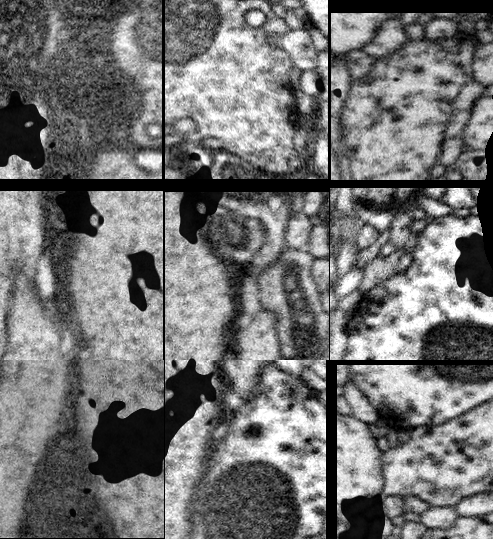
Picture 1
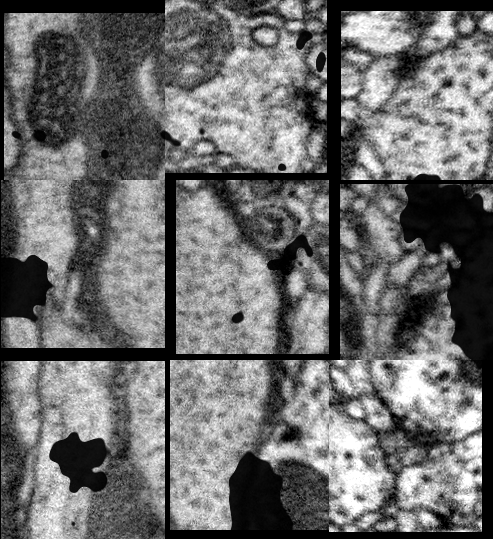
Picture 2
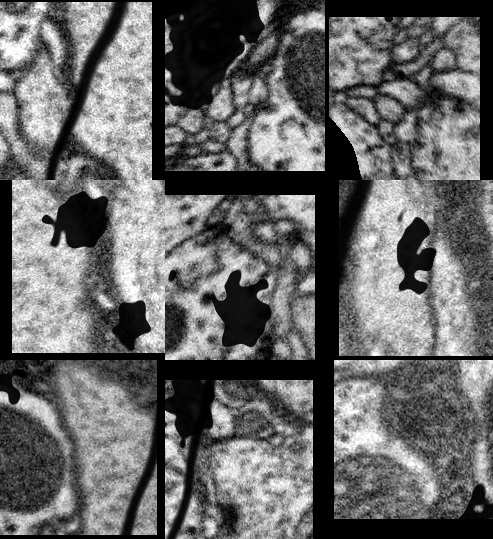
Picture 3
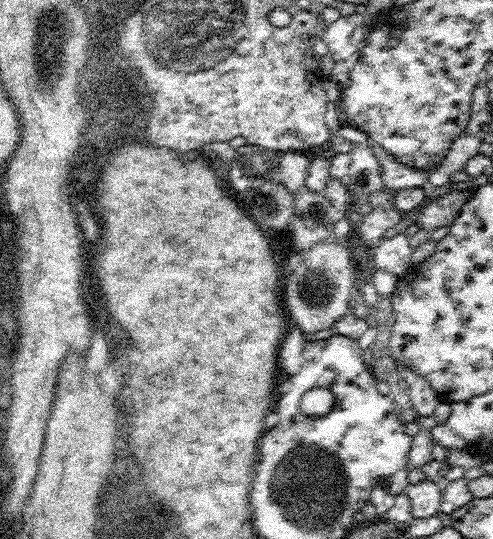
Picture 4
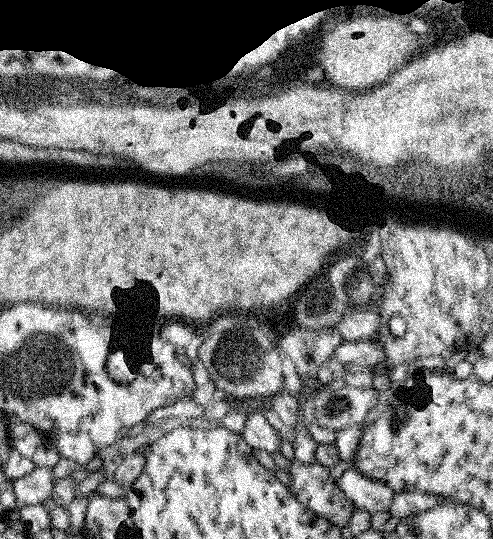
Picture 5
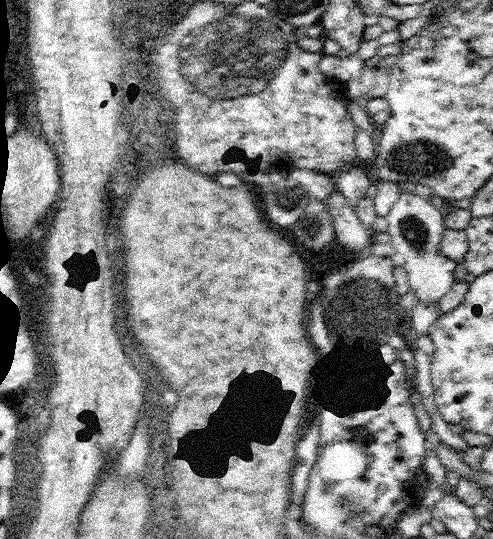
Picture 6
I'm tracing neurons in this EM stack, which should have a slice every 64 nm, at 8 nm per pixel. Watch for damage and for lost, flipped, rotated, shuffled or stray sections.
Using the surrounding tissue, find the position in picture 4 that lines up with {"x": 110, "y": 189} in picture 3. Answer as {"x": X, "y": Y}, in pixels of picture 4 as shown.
{"x": 78, "y": 331}

